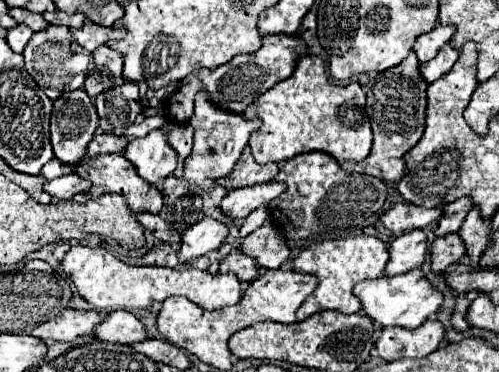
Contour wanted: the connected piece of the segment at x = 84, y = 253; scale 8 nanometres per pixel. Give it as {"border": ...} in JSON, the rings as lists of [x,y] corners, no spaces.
{"border":[[[72,246],[66,256],[62,258],[62,268],[64,272],[72,278],[72,282],[76,284],[78,292],[82,298],[86,298],[90,304],[94,304],[94,308],[98,312],[114,312],[114,310],[134,310],[134,308],[150,308],[154,302],[164,302],[170,296],[186,296],[188,300],[192,300],[194,304],[200,304],[206,310],[216,310],[216,308],[224,308],[224,306],[232,306],[238,304],[242,298],[242,282],[238,280],[236,274],[228,272],[228,274],[214,274],[210,276],[208,270],[198,270],[192,266],[184,266],[184,268],[168,268],[168,266],[130,266],[122,260],[118,260],[114,254],[110,254],[104,246]]]}

